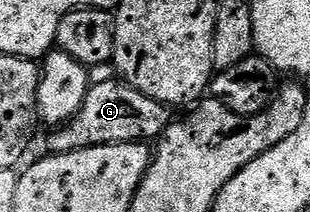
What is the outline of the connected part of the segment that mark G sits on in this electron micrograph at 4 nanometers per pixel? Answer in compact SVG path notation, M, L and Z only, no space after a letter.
M117 78L104 81L104 85L96 85L86 92L84 105L76 112L74 118L65 125L53 128L50 135L51 155L63 155L89 147L112 145L113 143L136 143L139 141L157 140L165 135L166 128L172 122L171 108L165 103L156 101L144 93L140 93L125 81Z

